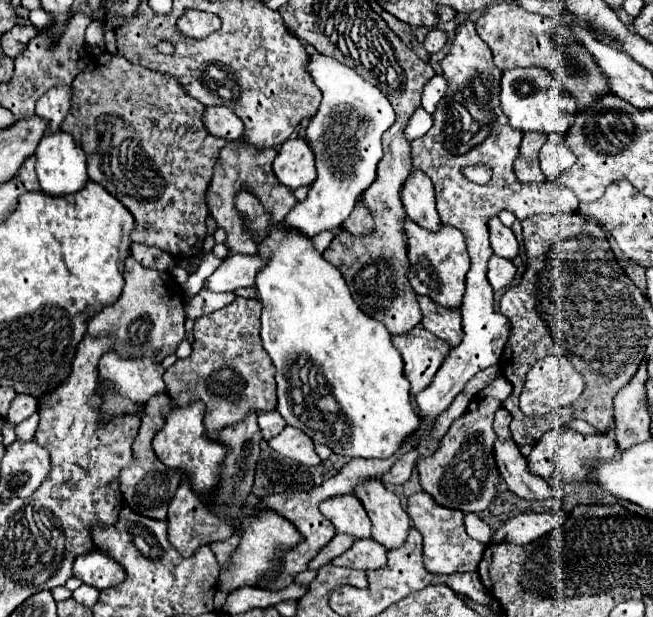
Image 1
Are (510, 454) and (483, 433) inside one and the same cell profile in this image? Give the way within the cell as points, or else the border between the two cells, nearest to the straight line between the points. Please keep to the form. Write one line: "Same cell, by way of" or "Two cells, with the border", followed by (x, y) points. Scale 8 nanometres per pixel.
Two cells, with the border (503, 407), (496, 412), (494, 418), (493, 427), (496, 431), (497, 440), (493, 445), (493, 453), (495, 454), (496, 466), (504, 486)

